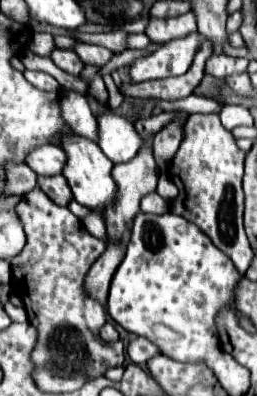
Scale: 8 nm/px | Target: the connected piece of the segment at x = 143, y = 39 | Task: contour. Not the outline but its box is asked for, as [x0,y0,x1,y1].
[127,33,149,49]

